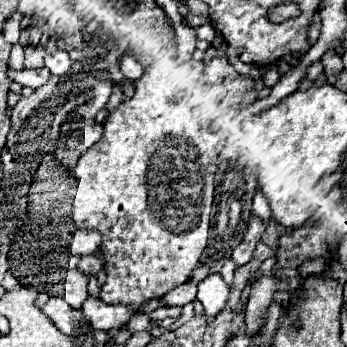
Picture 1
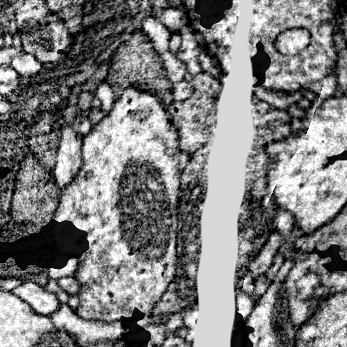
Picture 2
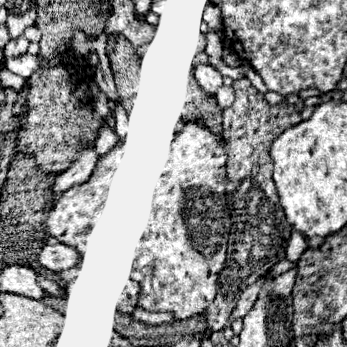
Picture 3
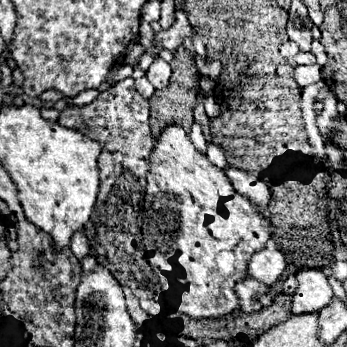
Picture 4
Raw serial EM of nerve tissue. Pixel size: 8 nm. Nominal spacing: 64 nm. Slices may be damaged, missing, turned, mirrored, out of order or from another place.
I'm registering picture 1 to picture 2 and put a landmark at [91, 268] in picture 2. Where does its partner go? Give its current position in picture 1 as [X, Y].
[117, 247]

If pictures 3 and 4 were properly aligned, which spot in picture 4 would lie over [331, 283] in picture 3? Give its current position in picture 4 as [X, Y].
[40, 284]

